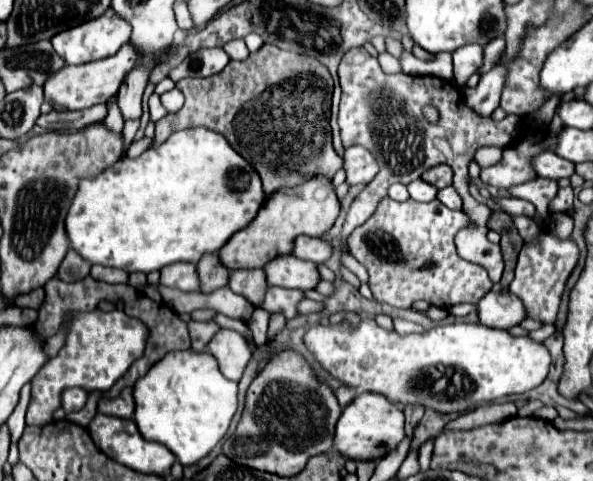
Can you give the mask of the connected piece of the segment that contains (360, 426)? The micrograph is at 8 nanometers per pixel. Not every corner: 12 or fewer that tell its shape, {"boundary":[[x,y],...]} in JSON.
{"boundary":[[358,393],[336,425],[346,459],[382,459],[404,439],[404,413]]}

